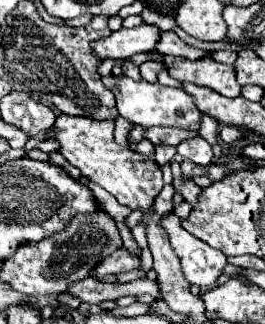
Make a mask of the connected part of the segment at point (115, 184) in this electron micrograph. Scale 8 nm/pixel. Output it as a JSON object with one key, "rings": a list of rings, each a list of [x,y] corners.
{"rings":[[[61,113],[53,127],[47,131],[47,139],[59,143],[61,155],[75,165],[83,177],[101,185],[105,191],[115,195],[115,199],[131,209],[143,209],[143,217],[147,217],[147,209],[151,207],[157,193],[163,189],[161,169],[145,159],[141,153],[121,147],[113,139],[113,121],[97,121],[89,117],[71,117]]]}

